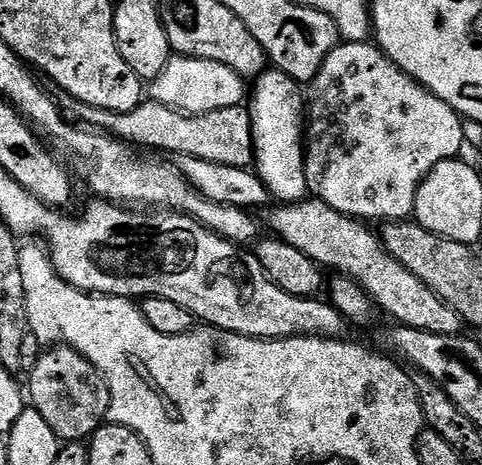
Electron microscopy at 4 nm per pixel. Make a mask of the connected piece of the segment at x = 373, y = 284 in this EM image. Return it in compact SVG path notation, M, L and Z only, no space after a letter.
M306 198L295 204L281 202L273 207L268 209L269 228L276 239L287 242L287 246L295 246L295 250L303 250L303 254L320 264L322 269L334 268L334 273L350 276L359 282L374 305L380 311L382 308L387 315L394 316L398 325L444 336L456 336L462 331L463 321L457 311L415 278L407 266L400 264L385 249L380 235L369 229L372 227L368 223L355 216L345 216L316 198Z

